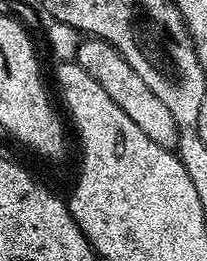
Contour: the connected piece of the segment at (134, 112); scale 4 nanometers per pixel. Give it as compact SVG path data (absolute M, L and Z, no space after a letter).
M96 37L86 38L77 46L75 61L80 67L87 69L91 77L99 81L99 85L103 85L107 97L111 97L111 101L115 101L115 105L119 105L119 109L123 109L123 113L127 113L127 117L131 117L131 121L135 121L135 125L139 125L139 129L143 129L143 133L147 133L147 137L151 137L155 145L176 148L179 128L175 117L171 117L171 109L167 109L167 105L163 105L163 101L159 101L155 93L151 93L147 81L143 81L143 77L139 77L139 73L135 73L131 65L127 65L127 61L110 43Z

